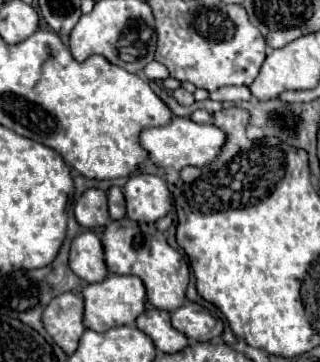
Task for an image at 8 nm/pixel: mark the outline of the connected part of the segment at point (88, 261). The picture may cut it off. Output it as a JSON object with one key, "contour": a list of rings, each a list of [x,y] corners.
{"contour":[[[87,230],[73,238],[69,252],[69,268],[87,284],[101,282],[107,276],[103,246],[95,232]]]}

